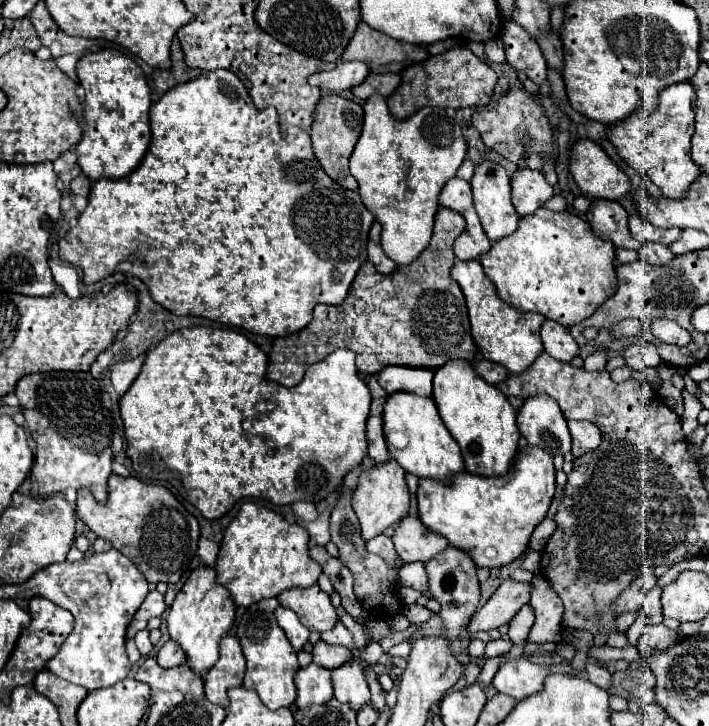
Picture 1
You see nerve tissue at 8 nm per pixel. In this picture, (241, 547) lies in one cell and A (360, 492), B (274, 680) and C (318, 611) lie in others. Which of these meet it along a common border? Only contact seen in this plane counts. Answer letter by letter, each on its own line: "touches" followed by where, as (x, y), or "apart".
A: apart
B: touches (262, 599)
C: touches (296, 586)

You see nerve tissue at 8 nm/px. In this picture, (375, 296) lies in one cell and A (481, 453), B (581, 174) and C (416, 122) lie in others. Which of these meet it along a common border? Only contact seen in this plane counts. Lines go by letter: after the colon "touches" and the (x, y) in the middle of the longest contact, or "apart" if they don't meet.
A: touches (452, 360)
B: apart
C: touches (429, 241)

